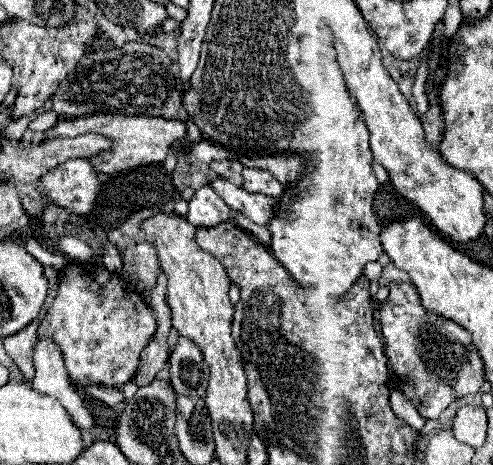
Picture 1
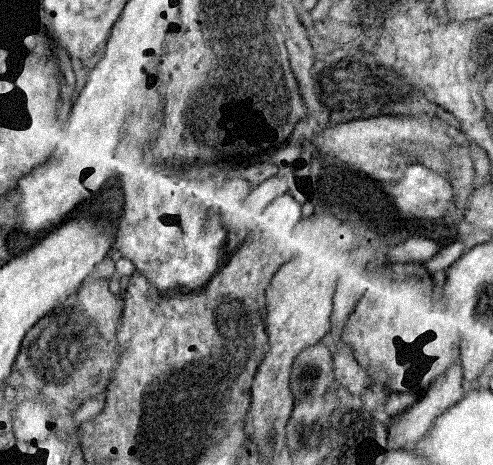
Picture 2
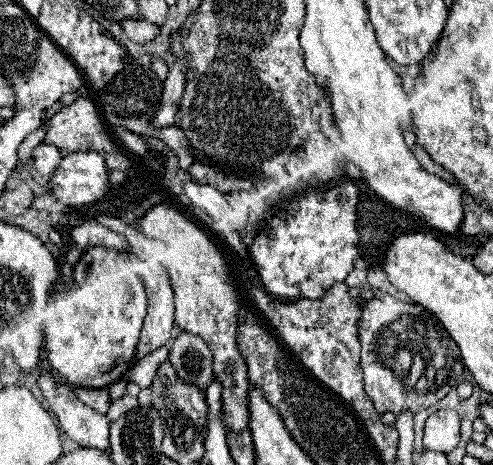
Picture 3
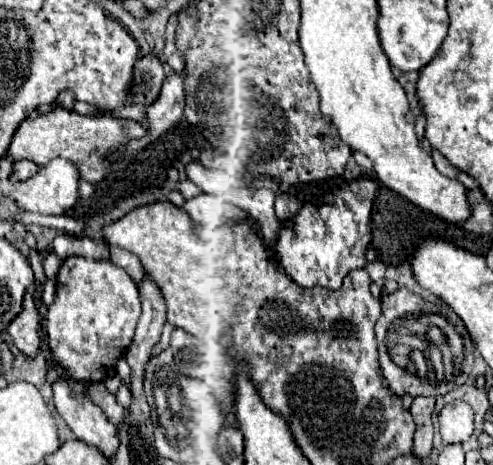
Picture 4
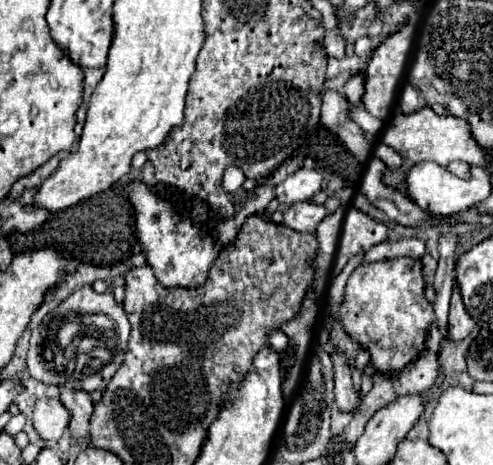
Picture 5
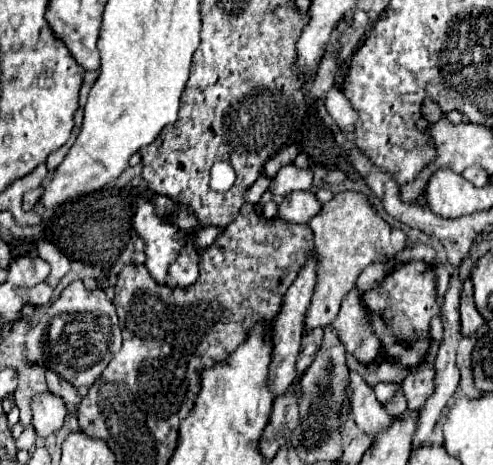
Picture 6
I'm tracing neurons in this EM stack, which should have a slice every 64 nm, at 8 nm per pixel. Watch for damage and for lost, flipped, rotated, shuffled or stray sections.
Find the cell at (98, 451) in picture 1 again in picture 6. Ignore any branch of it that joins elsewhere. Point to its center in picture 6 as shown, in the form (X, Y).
(429, 464)

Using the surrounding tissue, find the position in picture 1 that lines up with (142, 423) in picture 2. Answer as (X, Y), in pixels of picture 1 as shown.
(354, 428)

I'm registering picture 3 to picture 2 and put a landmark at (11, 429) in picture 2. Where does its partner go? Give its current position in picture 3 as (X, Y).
(469, 439)

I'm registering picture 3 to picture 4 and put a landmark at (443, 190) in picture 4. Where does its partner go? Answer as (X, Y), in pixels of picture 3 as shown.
(431, 194)

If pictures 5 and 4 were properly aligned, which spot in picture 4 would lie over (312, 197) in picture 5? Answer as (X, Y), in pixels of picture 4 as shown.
(191, 188)

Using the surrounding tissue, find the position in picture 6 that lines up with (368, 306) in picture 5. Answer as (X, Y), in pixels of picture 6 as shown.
(381, 311)

